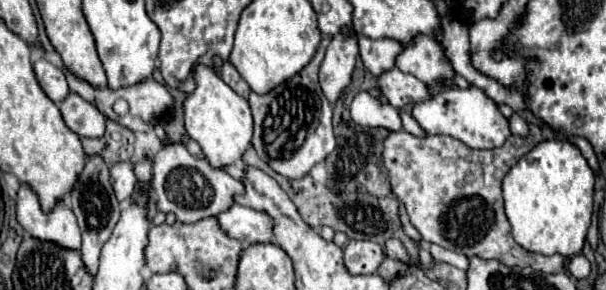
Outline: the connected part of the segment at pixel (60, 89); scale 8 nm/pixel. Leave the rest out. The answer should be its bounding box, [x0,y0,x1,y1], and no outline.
[33,59,69,103]

